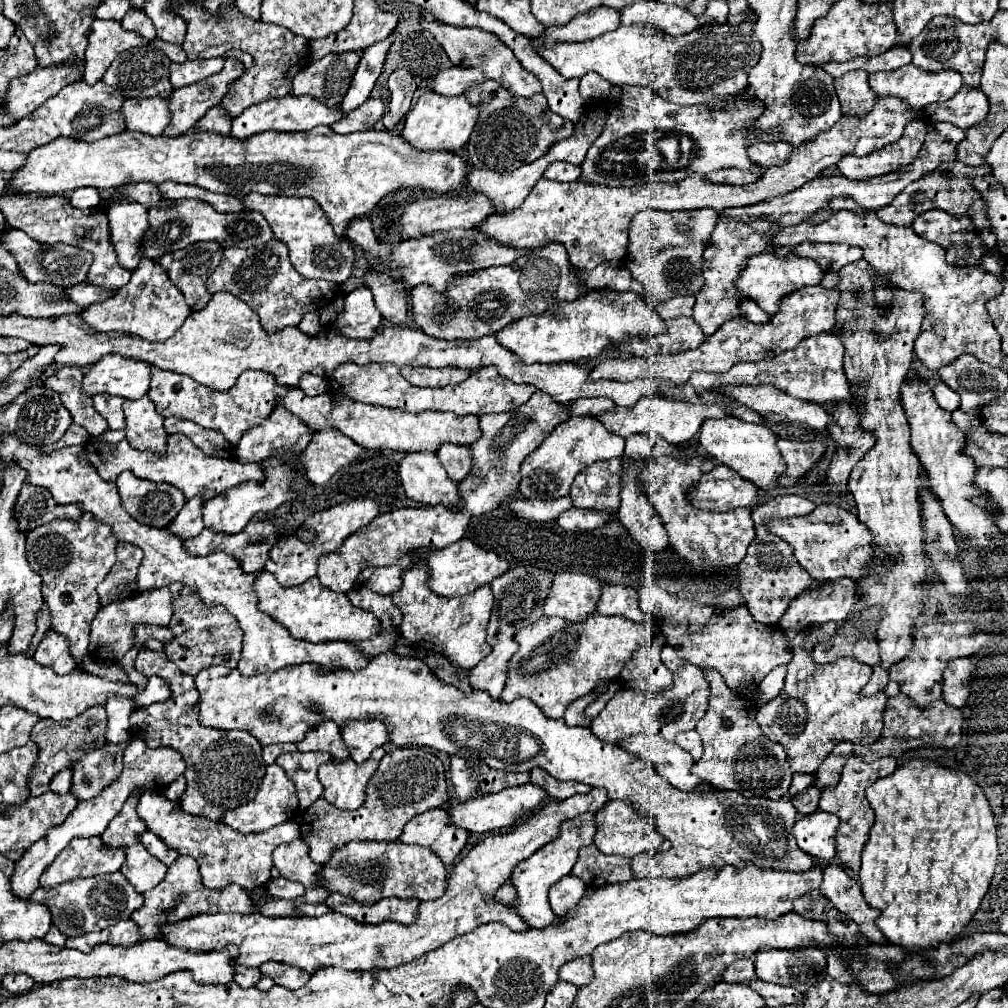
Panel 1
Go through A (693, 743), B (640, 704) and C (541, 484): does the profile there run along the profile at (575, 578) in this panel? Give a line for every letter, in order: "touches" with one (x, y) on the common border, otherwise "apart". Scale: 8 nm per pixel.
A: apart
B: apart
C: apart

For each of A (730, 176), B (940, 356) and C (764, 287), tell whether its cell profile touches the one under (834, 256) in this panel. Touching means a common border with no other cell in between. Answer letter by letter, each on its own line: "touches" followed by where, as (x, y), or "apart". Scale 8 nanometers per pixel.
A: apart
B: touches (831, 242)
C: touches (811, 258)

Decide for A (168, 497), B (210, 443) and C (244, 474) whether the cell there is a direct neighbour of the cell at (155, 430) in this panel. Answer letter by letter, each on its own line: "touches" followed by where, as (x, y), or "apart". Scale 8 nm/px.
A: apart
B: touches (163, 426)
C: touches (148, 450)

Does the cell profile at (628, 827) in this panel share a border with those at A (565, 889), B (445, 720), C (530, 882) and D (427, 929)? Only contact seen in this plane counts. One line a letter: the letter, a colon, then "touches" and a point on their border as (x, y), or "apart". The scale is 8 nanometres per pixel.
A: apart
B: touches (640, 815)
C: touches (595, 829)
D: touches (601, 807)

